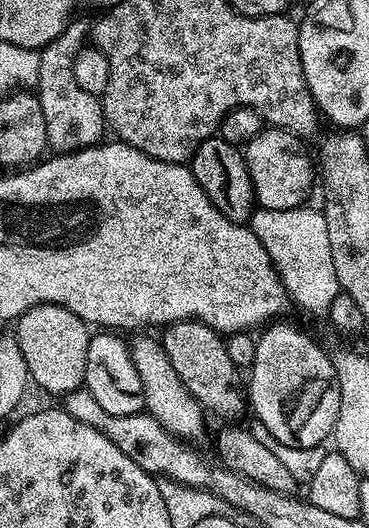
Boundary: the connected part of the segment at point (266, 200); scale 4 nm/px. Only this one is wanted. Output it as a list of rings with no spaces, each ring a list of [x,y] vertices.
[[[269,125],[243,147],[258,208],[286,211],[306,202],[304,199],[308,197],[309,190],[315,187],[315,163],[309,160],[309,151],[301,143],[304,143],[302,136]]]

